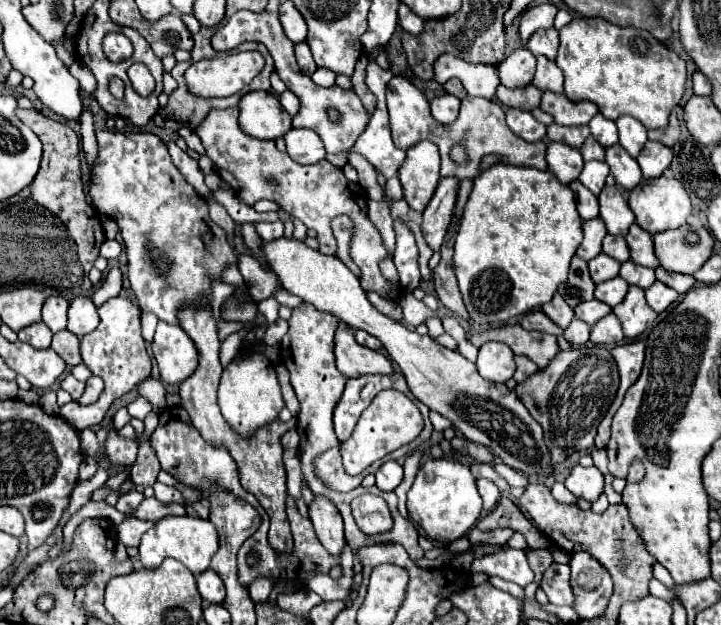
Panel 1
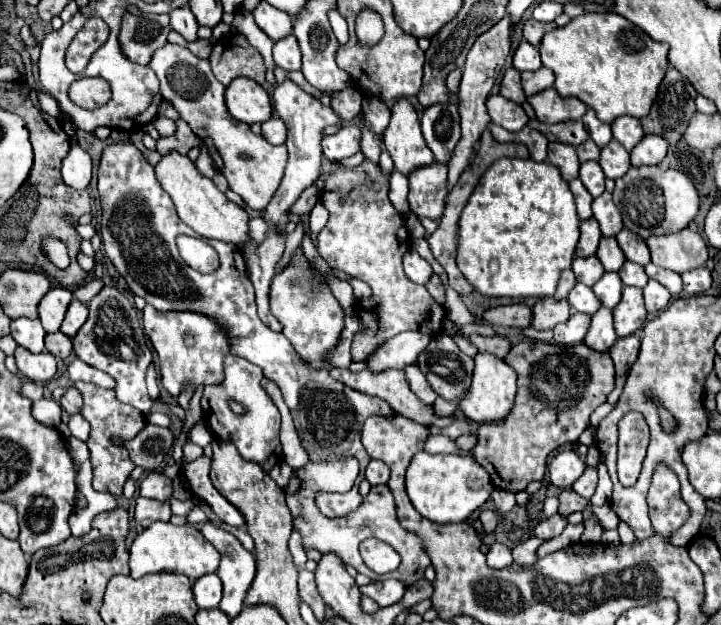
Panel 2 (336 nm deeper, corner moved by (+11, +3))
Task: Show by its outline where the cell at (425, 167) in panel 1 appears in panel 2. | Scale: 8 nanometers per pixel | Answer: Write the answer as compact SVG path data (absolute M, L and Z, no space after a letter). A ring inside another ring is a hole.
M430 164L412 172L408 202L414 214L432 220L438 220L442 216L444 200L448 194L446 174L448 168L444 164Z

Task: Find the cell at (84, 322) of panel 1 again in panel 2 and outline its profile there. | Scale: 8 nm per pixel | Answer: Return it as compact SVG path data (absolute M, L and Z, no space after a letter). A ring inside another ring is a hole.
M72 300L72 304L68 306L64 324L60 326L60 332L64 332L66 336L74 338L76 332L78 332L78 330L82 328L82 324L86 322L86 318L88 318L88 308L86 308L86 304L82 304L80 300Z

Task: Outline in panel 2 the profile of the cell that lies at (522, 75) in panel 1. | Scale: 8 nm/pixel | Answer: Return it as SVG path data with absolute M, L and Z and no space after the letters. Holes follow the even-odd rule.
M522 40L522 44L518 46L518 50L514 54L514 68L524 72L524 70L538 70L540 66L542 66L542 62L540 62L538 48L528 44L526 40Z

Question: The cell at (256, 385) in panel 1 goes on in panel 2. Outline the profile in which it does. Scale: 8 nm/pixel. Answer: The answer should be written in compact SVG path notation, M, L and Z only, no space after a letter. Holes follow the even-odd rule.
M228 354L224 360L224 374L226 374L226 378L224 378L222 386L208 386L202 392L200 404L204 410L204 420L210 424L216 438L232 442L244 460L256 462L262 466L264 472L270 472L280 462L280 458L278 458L280 456L280 440L278 440L280 412L260 384L264 376L256 364L252 364L240 356L232 356L232 354ZM228 400L236 400L236 402L244 404L246 414L236 416L228 408Z

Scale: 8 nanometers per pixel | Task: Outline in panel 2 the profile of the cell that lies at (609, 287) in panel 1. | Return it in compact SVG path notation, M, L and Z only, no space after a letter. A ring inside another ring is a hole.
M604 272L604 276L592 286L592 290L606 308L614 308L622 296L622 280L618 272Z

